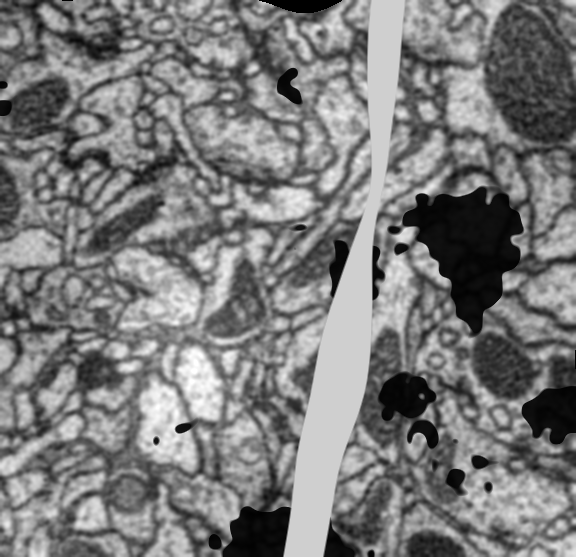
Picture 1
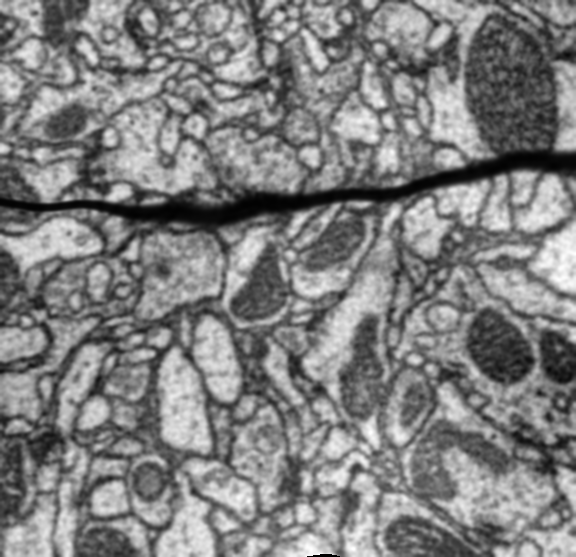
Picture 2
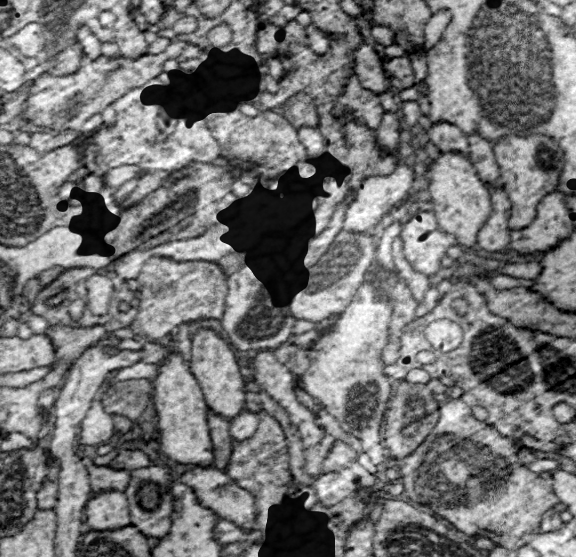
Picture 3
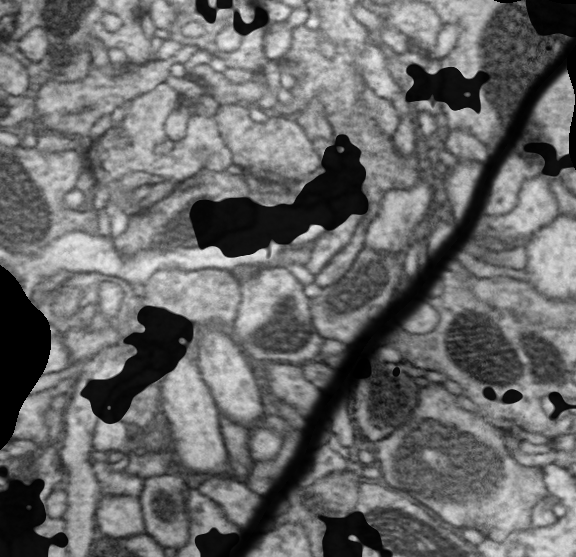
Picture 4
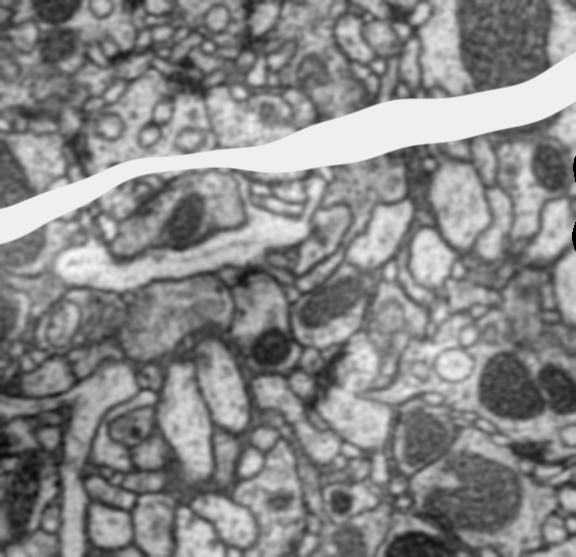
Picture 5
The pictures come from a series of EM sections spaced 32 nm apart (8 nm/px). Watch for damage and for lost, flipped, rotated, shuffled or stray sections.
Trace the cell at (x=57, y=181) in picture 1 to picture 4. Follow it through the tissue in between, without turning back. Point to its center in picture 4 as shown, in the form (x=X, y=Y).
(x=101, y=199)

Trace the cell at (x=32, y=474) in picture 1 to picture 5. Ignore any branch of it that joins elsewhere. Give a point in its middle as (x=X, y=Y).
(x=51, y=523)

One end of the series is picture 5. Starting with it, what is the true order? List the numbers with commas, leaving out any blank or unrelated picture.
5, 4, 3, 2, 1

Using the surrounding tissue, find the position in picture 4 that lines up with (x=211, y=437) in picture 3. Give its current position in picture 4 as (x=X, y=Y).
(x=228, y=448)

